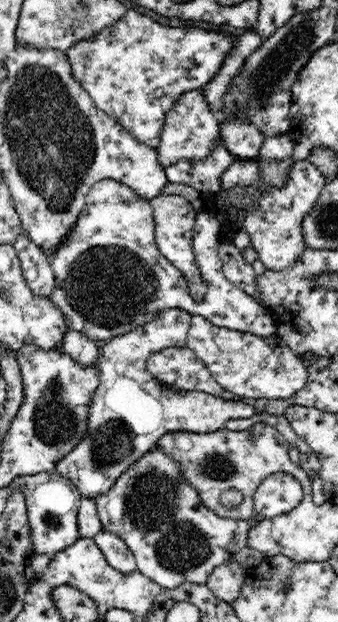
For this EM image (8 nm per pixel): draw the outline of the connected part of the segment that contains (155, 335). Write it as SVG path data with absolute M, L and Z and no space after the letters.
M164 309L154 321L130 333L101 343L99 384L88 409L88 431L71 453L56 463L55 472L68 478L83 498L106 494L122 473L157 447L158 441L174 431L213 433L230 419L246 419L257 412L241 399L225 400L198 390L172 390L146 368L146 359L166 347L186 347L191 314L183 309Z

